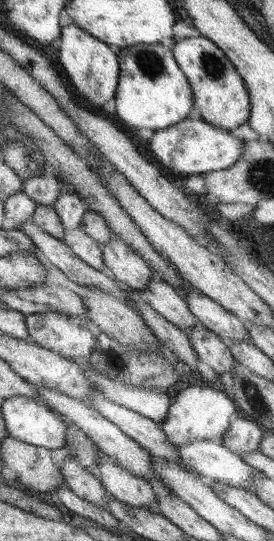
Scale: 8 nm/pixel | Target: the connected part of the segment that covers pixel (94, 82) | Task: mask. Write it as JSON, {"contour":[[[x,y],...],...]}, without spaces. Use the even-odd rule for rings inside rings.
{"contour":[[[74,22],[62,27],[59,38],[58,62],[60,62],[66,78],[74,86],[74,90],[76,90],[74,92],[78,96],[84,96],[90,104],[105,108],[115,98],[118,86],[120,62],[116,49],[96,39]]]}

